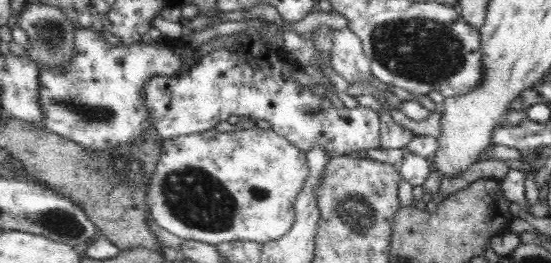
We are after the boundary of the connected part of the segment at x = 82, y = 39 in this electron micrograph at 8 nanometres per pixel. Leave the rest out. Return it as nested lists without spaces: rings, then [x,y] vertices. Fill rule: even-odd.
[[[81,27],[76,30],[75,47],[75,57],[71,65],[64,66],[63,72],[57,73],[55,69],[45,69],[45,65],[38,65],[41,111],[45,112],[45,127],[48,131],[69,138],[95,154],[108,153],[117,146],[128,145],[150,128],[149,108],[144,96],[149,80],[153,77],[179,76],[183,70],[183,57],[188,54],[183,48],[169,49],[163,43],[117,45],[93,29]]]

